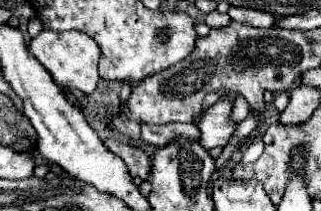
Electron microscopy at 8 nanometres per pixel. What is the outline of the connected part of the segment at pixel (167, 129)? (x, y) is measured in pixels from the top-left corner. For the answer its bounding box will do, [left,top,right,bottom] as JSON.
[142,122,200,146]

